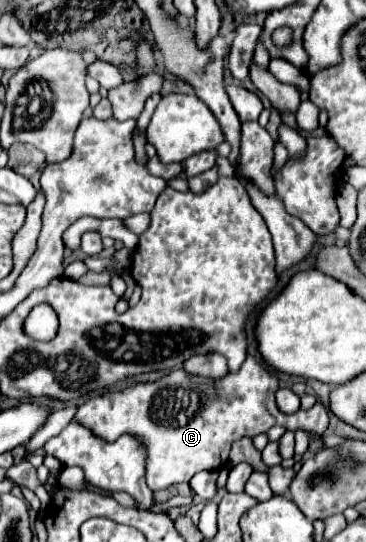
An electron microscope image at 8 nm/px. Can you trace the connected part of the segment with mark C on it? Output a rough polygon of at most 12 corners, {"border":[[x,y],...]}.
{"border":[[255,357],[209,381],[179,369],[93,397],[74,420],[137,435],[146,484],[221,469],[231,445],[327,429],[319,401],[289,417]]}

